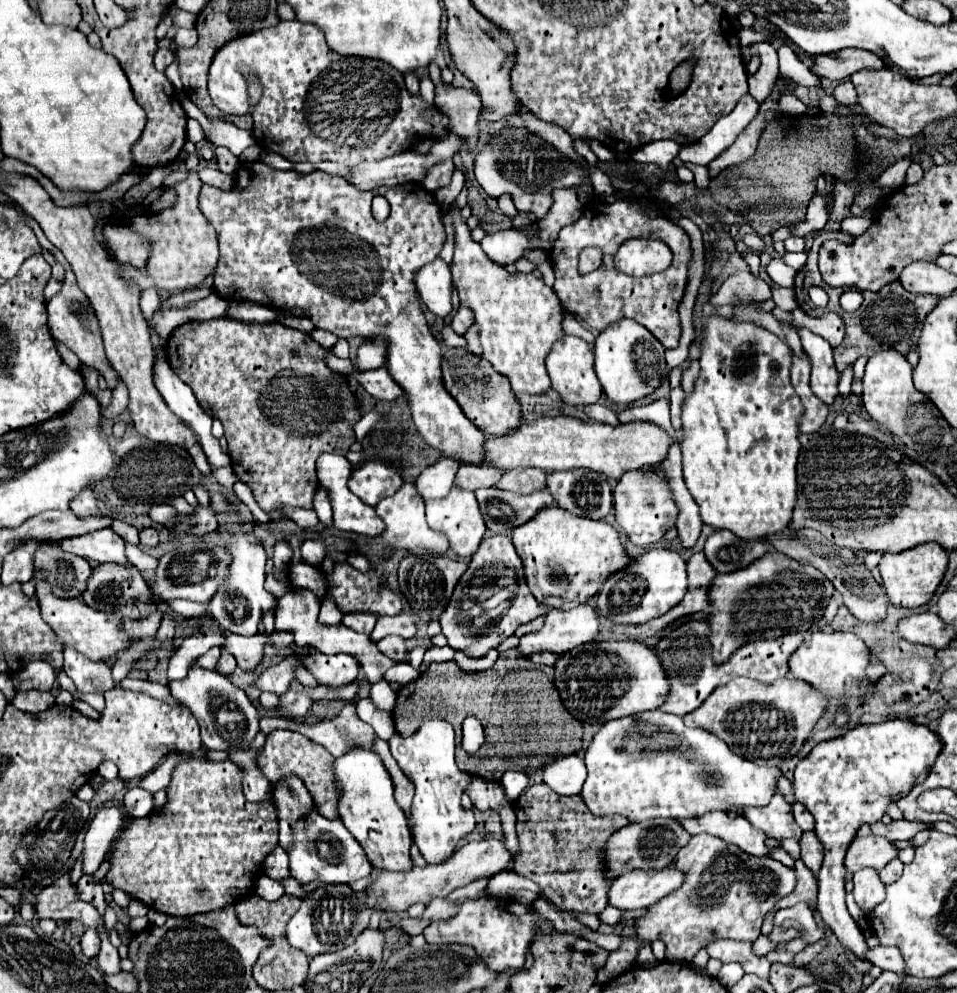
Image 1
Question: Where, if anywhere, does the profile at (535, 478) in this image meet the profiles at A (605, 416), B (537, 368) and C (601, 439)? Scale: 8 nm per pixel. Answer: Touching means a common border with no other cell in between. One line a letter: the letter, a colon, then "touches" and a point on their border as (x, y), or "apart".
A: apart
B: apart
C: touches (526, 468)

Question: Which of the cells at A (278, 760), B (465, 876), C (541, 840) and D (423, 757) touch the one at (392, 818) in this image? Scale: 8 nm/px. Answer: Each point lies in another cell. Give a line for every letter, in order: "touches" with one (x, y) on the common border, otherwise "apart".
A: touches (335, 788)
B: touches (397, 871)
C: apart
D: touches (409, 829)

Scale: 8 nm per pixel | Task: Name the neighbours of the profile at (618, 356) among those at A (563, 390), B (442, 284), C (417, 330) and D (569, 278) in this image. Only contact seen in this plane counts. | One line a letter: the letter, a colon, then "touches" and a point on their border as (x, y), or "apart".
A: touches (594, 370)
B: apart
C: apart
D: touches (635, 322)

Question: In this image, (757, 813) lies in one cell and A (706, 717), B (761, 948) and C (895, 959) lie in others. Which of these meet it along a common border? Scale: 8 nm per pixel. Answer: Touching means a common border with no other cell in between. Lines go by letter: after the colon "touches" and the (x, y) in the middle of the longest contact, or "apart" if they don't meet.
A: apart
B: apart
C: apart

